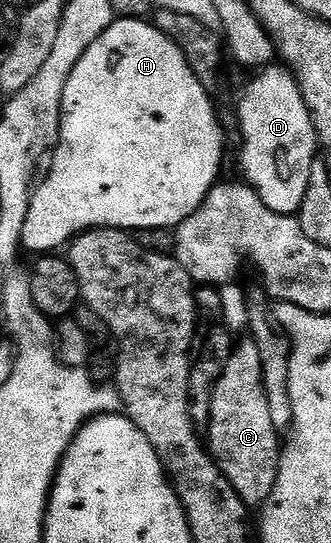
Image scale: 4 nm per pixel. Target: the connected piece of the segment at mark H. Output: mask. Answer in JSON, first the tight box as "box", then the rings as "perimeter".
{"box":[21,18,225,253],"perimeter":[[[118,18],[112,22],[98,39],[89,46],[87,53],[75,65],[71,77],[65,86],[63,101],[61,102],[61,134],[55,150],[52,152],[53,164],[49,167],[49,176],[45,180],[36,184],[29,200],[29,212],[27,222],[23,225],[21,234],[22,248],[27,252],[41,251],[37,253],[53,253],[64,248],[73,242],[78,235],[83,235],[87,231],[92,231],[99,227],[111,227],[114,229],[124,229],[129,233],[136,233],[147,230],[150,227],[176,228],[199,205],[205,202],[207,193],[212,187],[217,186],[221,171],[221,162],[225,159],[225,135],[221,132],[221,123],[217,120],[217,111],[213,108],[210,92],[205,90],[204,85],[195,77],[187,57],[175,45],[175,41],[168,39],[165,34],[154,27],[152,22],[145,19],[122,19]]]}

